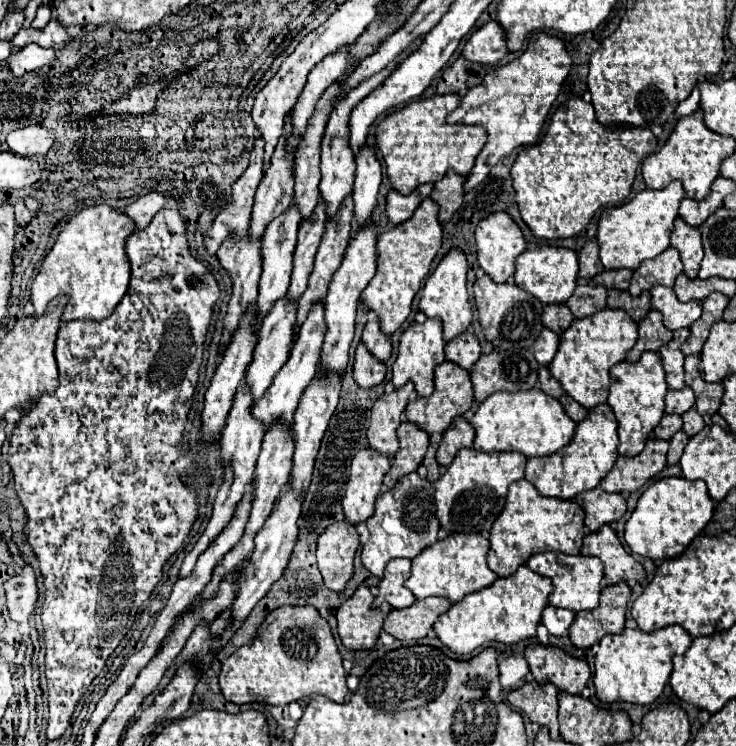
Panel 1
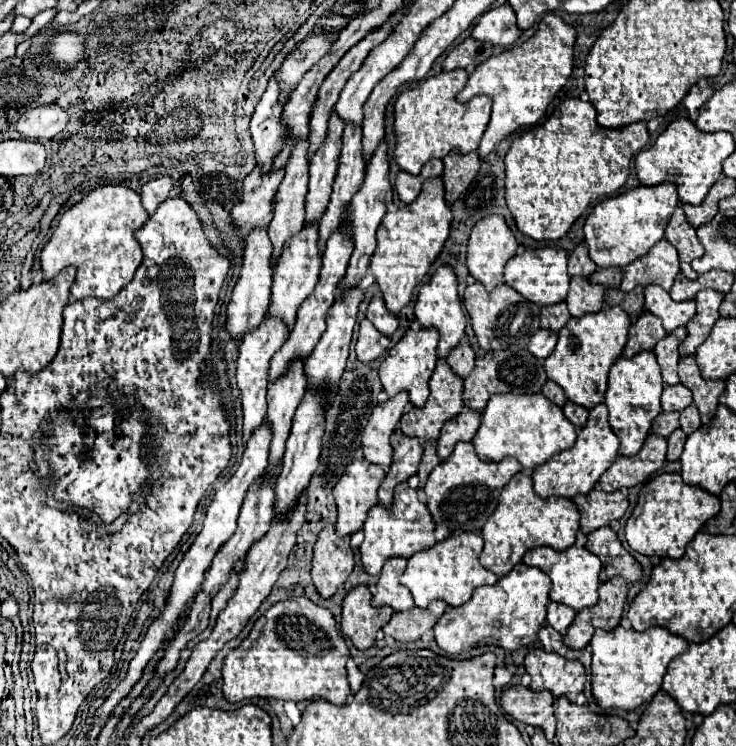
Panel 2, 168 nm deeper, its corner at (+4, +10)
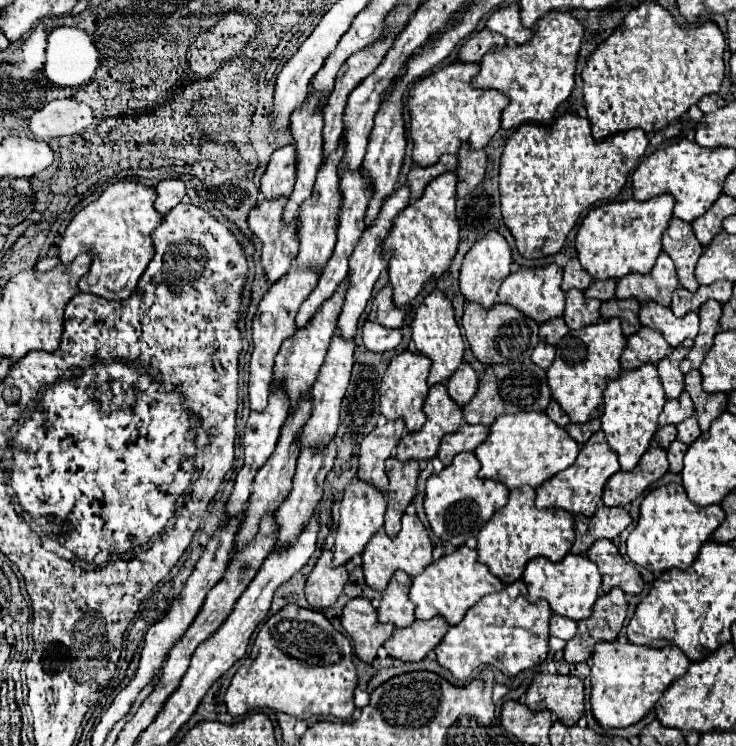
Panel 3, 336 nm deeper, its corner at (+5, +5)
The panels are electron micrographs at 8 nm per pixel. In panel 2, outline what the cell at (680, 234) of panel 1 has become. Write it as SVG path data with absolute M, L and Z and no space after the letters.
M681 206L675 208L669 224L667 224L667 230L665 230L665 240L669 240L677 252L679 252L679 260L681 260L681 272L685 278L689 280L695 280L699 274L691 268L691 262L695 258L701 258L705 254L699 238L697 238L697 232L695 228L687 222L687 216L683 212Z

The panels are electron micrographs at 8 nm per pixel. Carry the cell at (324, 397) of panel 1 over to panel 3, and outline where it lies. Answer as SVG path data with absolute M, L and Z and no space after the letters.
M402 185L402 187L398 187L398 189L394 191L394 195L390 195L390 197L386 199L386 203L382 205L380 217L374 221L374 225L372 225L370 229L364 231L364 235L360 237L360 241L358 241L358 245L356 245L356 249L354 249L354 255L350 257L350 269L348 269L348 277L346 277L346 281L348 281L348 291L346 291L346 295L344 295L344 305L342 305L340 317L338 317L338 333L340 333L342 339L346 339L346 341L350 341L350 339L356 335L358 319L360 319L360 315L362 315L364 309L366 309L366 303L368 303L368 299L370 299L370 295L372 295L372 287L374 287L374 283L378 281L380 273L386 269L386 261L382 259L382 253L384 253L384 251L382 251L382 241L384 241L386 233L390 231L392 221L396 219L396 215L398 215L408 203L410 203L410 191L408 191L406 185Z

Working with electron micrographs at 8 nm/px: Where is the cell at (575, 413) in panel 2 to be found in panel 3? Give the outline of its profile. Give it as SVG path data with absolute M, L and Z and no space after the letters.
M594 419L590 423L568 423L566 425L566 431L572 435L572 439L576 439L580 445L586 443L590 439L590 435L594 431L600 429L600 419Z

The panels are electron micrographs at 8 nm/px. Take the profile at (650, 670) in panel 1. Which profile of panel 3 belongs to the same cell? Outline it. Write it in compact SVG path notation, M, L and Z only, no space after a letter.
M606 641L596 643L592 653L592 713L596 721L604 727L628 727L638 723L660 699L666 687L682 677L690 665L690 659L674 645L652 649L646 645Z

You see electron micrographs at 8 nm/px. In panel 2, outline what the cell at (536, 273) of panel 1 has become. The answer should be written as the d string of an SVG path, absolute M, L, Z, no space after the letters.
M545 246L535 250L525 250L521 256L511 258L505 266L505 284L525 296L529 302L537 306L549 306L563 302L569 290L569 274L567 274L567 254L563 248Z

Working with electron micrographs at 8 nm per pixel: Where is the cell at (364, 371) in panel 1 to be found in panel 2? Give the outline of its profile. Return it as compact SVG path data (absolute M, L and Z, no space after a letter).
M367 318L361 320L359 324L359 340L357 340L357 358L361 362L371 362L377 356L381 356L385 352L385 348L389 348L389 336L381 334Z

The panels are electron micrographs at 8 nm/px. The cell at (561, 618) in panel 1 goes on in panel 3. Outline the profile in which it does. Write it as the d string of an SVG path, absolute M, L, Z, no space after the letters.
M552 615L552 619L550 619L550 635L556 635L556 637L568 641L574 633L576 633L576 623L572 619Z

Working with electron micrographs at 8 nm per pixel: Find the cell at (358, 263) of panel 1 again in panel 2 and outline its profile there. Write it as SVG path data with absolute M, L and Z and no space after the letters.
M379 142L377 150L373 152L371 156L371 162L367 162L367 170L365 170L365 180L359 188L359 192L355 194L355 198L351 200L351 206L349 206L349 224L345 226L347 232L353 234L353 240L355 240L355 250L351 254L351 260L349 260L349 266L347 266L347 274L345 278L341 280L339 284L339 290L345 290L345 288L351 288L351 286L357 286L361 282L361 278L365 276L365 270L369 268L369 262L371 262L371 256L373 256L373 250L377 246L375 242L375 232L387 212L387 200L393 200L393 188L389 184L389 160L387 160L387 142Z

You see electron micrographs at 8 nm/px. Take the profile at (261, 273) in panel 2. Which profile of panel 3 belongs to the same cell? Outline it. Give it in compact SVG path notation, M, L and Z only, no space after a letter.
M274 199L274 201L262 201L260 205L256 205L250 211L248 217L248 227L252 231L252 237L256 237L262 243L262 251L260 251L260 261L264 267L264 275L268 285L276 283L278 279L282 279L282 275L288 273L288 269L292 267L292 259L298 253L298 239L294 235L296 231L296 221L292 223L282 223L282 209L284 209L286 199Z

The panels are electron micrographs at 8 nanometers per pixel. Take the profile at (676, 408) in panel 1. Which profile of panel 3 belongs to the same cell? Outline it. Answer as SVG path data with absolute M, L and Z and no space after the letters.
M684 391L678 399L666 399L666 405L660 413L660 425L668 425L668 423L678 425L692 413L694 413L694 403L692 403L690 395L686 395L686 391Z

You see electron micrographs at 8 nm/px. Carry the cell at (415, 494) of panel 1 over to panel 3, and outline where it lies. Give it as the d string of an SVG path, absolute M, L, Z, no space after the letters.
M404 513L402 515L402 529L396 537L388 537L384 531L378 531L368 541L368 545L362 553L362 569L364 569L366 583L376 591L384 591L396 569L406 571L410 577L418 575L426 565L432 563L432 549L434 549L434 545L428 537L424 523L418 519L418 515Z

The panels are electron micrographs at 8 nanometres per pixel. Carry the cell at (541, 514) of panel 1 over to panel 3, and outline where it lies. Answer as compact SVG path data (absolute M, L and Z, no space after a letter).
M518 487L510 491L508 503L494 513L478 533L478 561L484 563L492 575L504 585L522 577L526 563L534 557L548 557L560 561L574 543L574 519L564 509L536 509L534 489Z

